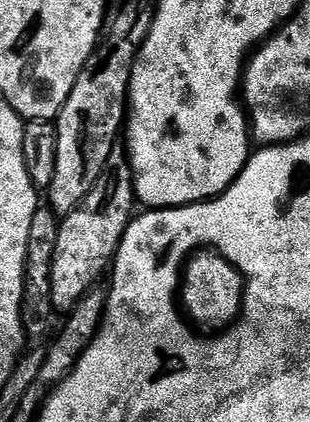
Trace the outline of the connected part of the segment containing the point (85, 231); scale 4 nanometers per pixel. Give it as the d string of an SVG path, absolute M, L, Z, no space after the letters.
M116 144L108 156L108 164L100 172L96 184L85 200L65 215L58 223L56 250L52 256L52 300L55 311L69 312L89 290L99 285L98 277L107 273L114 261L120 240L128 228L130 219L135 217L136 195L134 174L130 171L130 158L126 147Z

